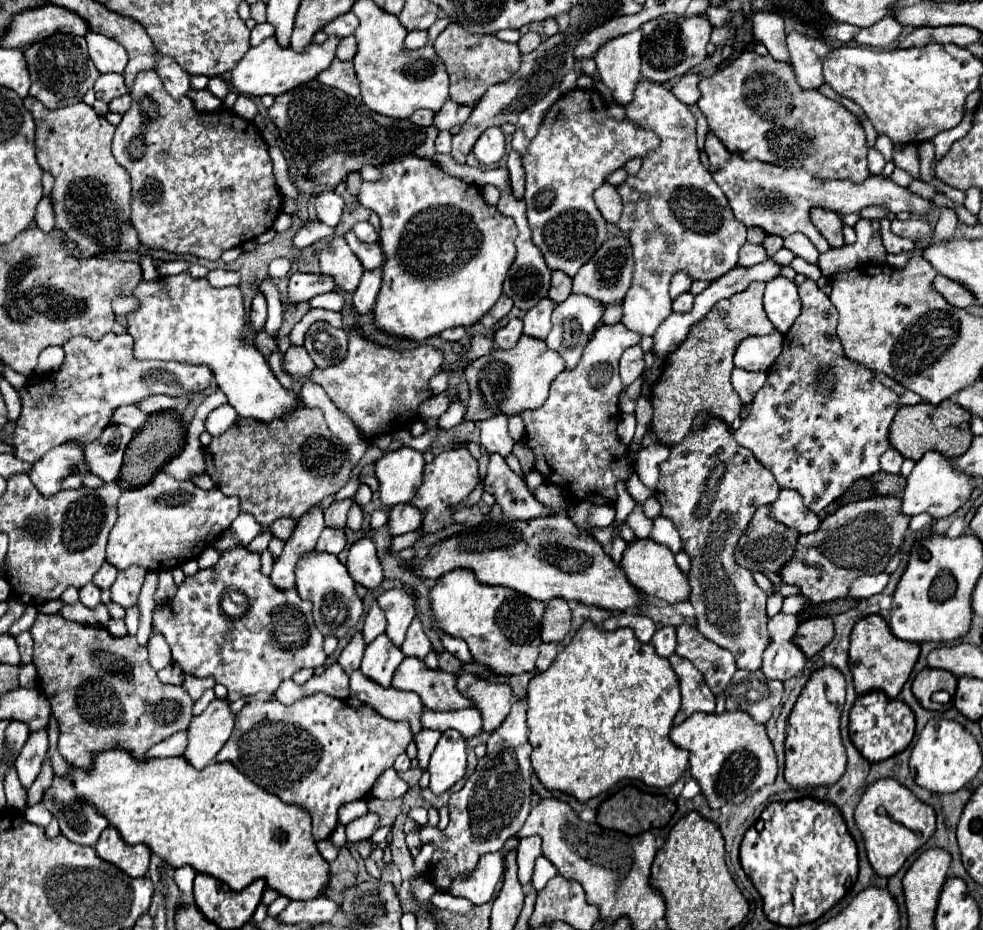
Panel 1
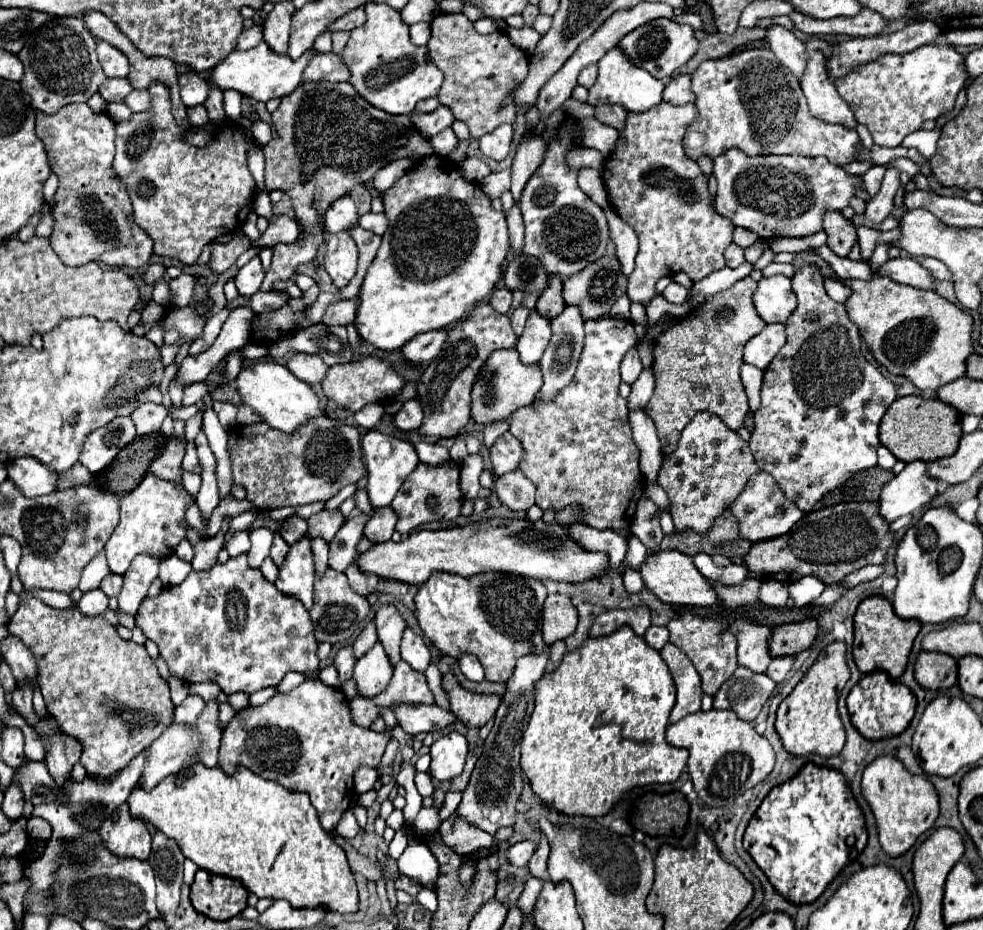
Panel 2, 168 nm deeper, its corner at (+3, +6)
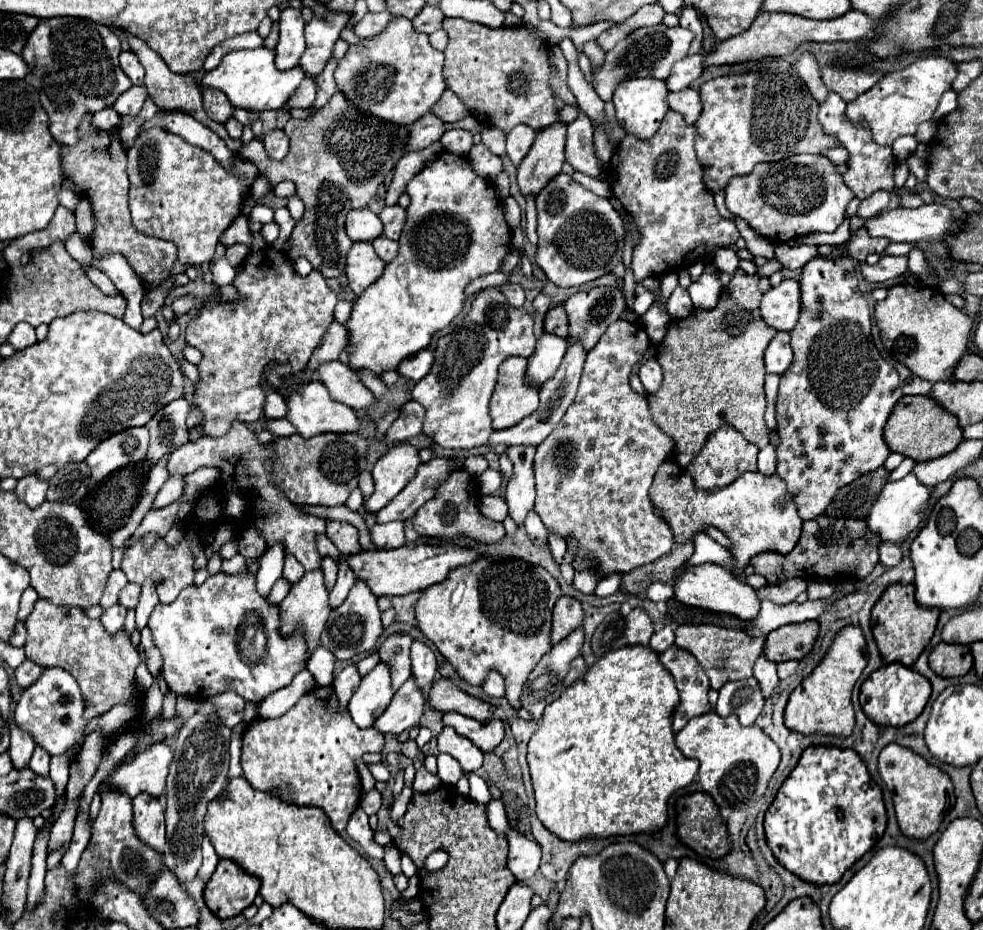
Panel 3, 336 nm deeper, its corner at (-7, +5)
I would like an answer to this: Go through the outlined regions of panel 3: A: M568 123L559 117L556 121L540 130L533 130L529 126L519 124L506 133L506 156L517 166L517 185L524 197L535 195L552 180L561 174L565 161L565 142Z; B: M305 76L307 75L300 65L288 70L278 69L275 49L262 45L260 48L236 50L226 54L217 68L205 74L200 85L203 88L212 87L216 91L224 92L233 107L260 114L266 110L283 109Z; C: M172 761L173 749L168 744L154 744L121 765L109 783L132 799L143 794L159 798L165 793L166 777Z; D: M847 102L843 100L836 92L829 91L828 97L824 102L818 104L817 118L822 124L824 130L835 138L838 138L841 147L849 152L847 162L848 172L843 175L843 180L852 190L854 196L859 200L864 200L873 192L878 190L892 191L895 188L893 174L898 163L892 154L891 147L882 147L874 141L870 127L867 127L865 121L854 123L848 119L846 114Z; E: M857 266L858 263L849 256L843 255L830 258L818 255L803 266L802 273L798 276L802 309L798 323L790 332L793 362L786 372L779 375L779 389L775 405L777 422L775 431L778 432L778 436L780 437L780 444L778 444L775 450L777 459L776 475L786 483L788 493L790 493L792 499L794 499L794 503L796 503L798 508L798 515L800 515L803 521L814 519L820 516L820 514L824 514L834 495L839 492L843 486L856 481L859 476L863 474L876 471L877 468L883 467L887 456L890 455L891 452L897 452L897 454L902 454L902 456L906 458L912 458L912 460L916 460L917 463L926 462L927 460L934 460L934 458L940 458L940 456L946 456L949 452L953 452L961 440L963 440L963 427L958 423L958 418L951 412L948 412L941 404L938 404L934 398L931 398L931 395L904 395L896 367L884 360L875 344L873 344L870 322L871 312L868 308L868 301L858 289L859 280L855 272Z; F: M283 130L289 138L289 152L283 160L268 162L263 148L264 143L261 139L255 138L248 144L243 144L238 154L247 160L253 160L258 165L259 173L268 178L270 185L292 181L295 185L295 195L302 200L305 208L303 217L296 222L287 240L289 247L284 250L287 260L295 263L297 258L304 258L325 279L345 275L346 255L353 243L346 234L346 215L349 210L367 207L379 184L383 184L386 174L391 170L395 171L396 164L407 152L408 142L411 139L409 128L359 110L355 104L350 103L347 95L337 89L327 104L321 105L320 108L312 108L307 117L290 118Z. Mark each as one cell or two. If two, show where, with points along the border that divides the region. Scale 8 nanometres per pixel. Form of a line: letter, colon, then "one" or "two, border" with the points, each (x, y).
A: two, border (537, 130), (531, 145), (517, 167)
B: one
C: one
D: one
E: two, border (905, 395), (895, 404), (883, 427), (883, 439), (891, 451)
F: one

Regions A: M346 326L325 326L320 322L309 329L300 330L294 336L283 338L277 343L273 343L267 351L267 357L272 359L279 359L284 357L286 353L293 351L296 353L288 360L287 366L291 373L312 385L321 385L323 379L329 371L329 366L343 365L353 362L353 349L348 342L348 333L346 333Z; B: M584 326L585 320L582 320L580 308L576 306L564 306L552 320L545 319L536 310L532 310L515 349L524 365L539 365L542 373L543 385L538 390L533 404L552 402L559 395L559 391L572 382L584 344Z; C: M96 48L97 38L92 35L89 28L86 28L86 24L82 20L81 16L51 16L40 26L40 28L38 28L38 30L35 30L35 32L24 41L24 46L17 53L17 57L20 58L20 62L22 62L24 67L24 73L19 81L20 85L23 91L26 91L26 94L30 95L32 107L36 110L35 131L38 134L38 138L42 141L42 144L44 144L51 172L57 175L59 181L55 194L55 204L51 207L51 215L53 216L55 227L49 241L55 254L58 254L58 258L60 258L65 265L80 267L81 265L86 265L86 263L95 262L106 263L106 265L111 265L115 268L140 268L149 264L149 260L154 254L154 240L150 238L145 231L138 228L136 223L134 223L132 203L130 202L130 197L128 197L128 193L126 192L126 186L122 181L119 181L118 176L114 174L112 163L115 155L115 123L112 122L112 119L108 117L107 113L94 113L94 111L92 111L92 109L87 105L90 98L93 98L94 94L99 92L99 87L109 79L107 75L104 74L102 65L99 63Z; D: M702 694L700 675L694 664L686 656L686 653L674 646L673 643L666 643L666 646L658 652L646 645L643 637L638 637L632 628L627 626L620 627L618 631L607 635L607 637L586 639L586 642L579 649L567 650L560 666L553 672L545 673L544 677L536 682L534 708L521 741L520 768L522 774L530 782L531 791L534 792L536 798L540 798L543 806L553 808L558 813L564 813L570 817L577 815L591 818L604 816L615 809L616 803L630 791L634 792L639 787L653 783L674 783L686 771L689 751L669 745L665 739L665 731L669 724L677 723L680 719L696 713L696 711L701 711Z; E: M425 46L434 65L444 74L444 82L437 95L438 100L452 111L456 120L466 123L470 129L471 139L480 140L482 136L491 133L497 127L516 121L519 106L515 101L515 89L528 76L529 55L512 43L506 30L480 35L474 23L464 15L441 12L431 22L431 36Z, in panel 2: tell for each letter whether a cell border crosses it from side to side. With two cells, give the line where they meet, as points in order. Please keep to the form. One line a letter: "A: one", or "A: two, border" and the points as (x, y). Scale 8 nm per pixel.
A: two, border (296, 353), (302, 351), (316, 354), (328, 366)
B: two, border (551, 320), (551, 335), (547, 347), (539, 360), (539, 364)
C: two, border (86, 103), (75, 102), (66, 104), (52, 114), (39, 110), (36, 111)
D: two, border (659, 652), (676, 692), (675, 701), (668, 715), (669, 723)
E: one

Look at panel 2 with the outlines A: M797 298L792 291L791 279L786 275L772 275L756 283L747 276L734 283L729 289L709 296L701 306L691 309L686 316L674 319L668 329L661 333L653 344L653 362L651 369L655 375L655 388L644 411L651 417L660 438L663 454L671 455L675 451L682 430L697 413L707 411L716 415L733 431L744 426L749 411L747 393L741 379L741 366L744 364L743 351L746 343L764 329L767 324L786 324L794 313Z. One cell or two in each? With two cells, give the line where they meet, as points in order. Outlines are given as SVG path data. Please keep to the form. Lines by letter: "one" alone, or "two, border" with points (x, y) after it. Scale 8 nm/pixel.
A: two, border (758, 283), (751, 300), (757, 315), (766, 324)

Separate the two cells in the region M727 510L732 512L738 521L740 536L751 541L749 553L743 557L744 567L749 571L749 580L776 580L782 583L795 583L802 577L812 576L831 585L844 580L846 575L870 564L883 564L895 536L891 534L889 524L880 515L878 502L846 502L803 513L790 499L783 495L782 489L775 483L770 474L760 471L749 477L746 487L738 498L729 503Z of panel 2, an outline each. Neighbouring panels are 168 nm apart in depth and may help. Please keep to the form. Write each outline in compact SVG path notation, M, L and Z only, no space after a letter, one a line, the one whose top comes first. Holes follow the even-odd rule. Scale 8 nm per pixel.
M762 471L749 477L746 487L734 502L728 504L727 510L730 510L738 521L740 536L751 541L752 544L788 533L790 528L805 514L795 507L795 504L791 503L786 495L783 495L782 489L775 483L774 478Z
M846 502L813 510L805 513L804 517L797 521L790 531L780 537L773 537L766 541L758 541L752 544L749 553L743 557L744 567L749 571L749 580L776 580L782 583L795 583L802 577L812 576L831 585L844 580L846 575L862 569L870 564L883 564L887 552L895 536L891 534L889 524L880 515L878 502Z

